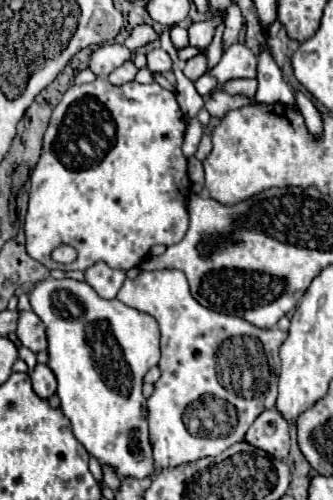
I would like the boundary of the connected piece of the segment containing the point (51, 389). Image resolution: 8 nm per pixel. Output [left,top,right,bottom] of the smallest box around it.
[31,364,57,400]

